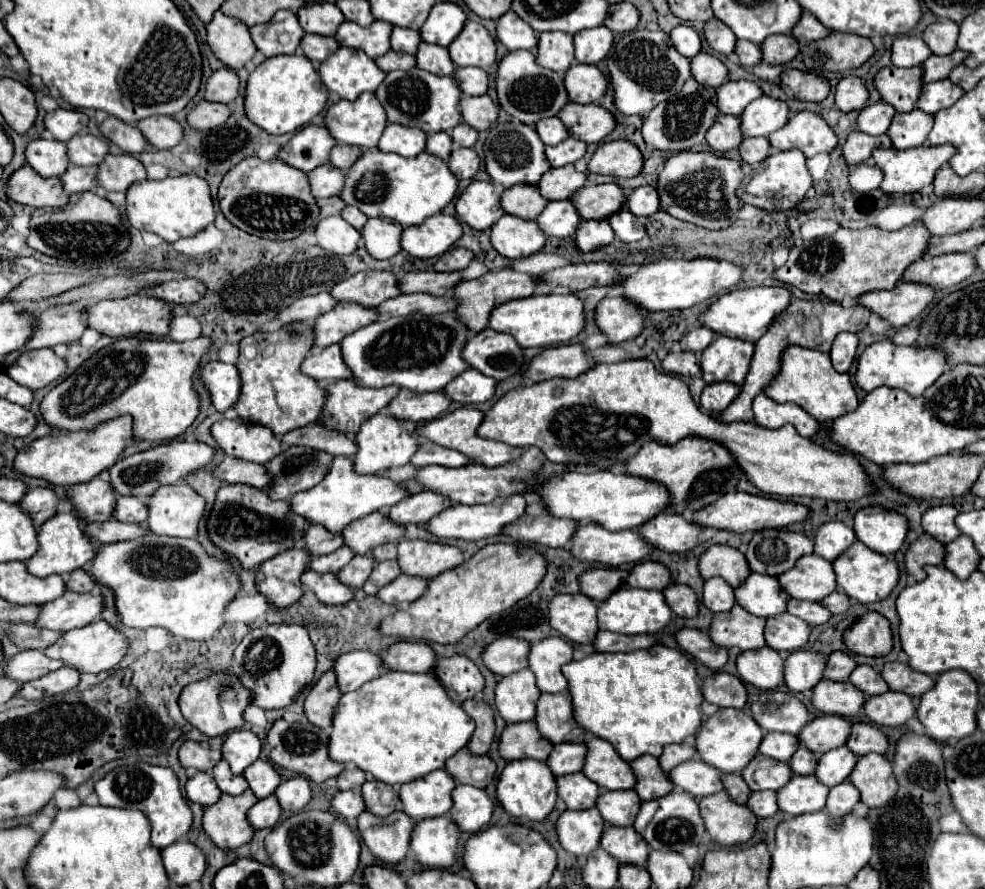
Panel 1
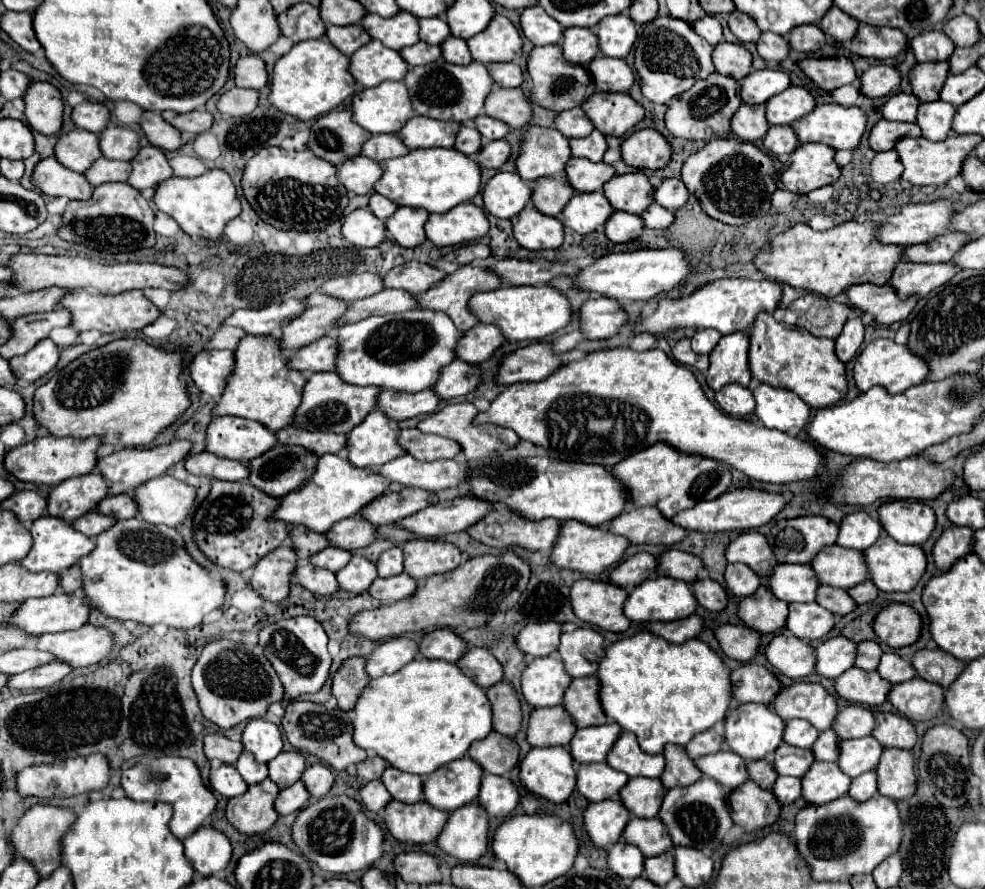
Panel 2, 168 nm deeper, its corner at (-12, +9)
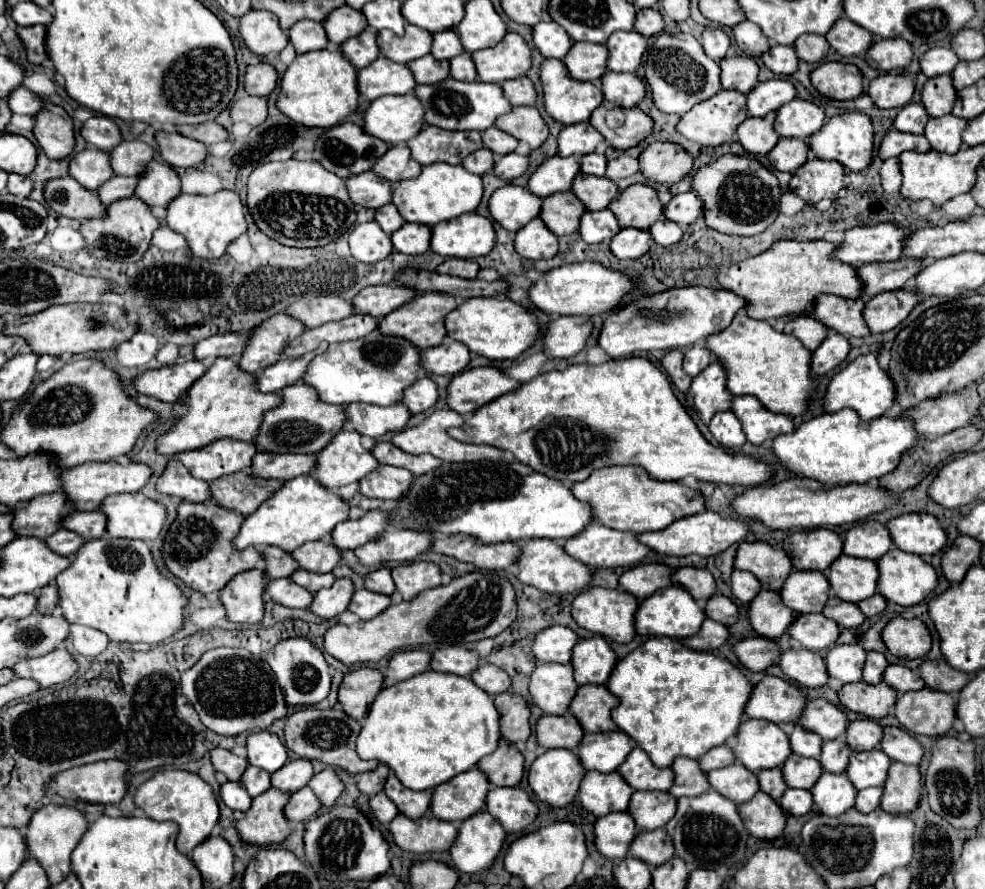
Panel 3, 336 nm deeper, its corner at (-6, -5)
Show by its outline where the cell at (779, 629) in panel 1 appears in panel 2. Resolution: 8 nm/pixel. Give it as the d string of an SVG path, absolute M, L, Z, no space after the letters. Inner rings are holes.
M816 602L790 604L786 628L804 642L812 642L828 634L836 624L836 616Z

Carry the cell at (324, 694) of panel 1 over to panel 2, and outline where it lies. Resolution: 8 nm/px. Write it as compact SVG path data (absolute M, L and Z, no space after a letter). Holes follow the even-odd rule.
M348 658L332 680L332 694L338 700L338 706L342 710L352 710L368 682L370 676L366 672L364 658Z

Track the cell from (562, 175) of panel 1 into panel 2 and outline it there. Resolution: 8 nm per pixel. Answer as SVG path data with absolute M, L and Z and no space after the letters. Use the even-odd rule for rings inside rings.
M572 158L566 166L566 176L576 192L596 192L616 174L614 166L604 162L590 162L586 158Z

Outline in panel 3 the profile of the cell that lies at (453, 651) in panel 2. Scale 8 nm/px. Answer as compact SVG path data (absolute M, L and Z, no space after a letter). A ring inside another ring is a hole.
M442 646L434 650L430 670L448 672L456 676L470 676L478 668L478 654L464 646Z

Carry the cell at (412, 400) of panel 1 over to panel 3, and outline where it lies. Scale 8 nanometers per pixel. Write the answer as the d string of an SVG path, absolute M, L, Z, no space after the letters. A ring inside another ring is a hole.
M348 404L346 406L346 416L348 416L348 428L358 430L362 436L370 436L370 438L380 438L388 432L400 432L406 428L408 420L410 420L410 410L404 404L394 404L394 406L372 406L372 404Z

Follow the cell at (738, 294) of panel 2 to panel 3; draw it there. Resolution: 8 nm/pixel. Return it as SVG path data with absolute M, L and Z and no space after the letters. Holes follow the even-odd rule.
M704 286L670 288L656 296L632 298L622 310L612 312L600 332L598 344L610 358L632 356L646 350L672 350L686 348L706 340L714 332L722 332L730 326L738 310L746 308L746 300L730 290L716 290Z

